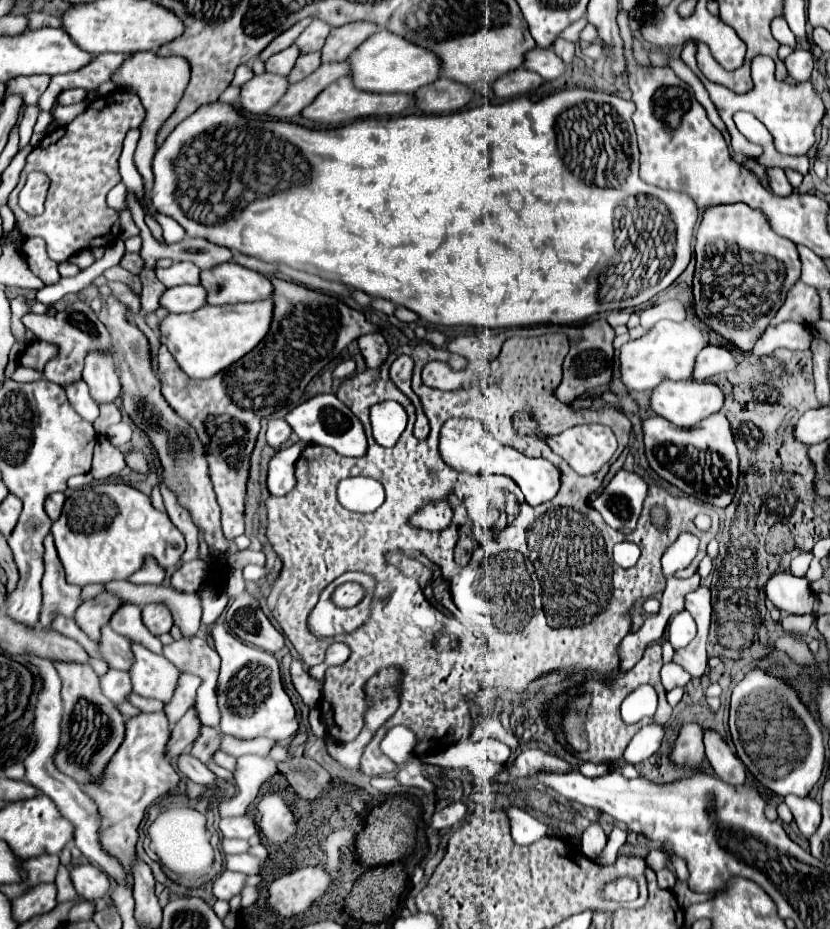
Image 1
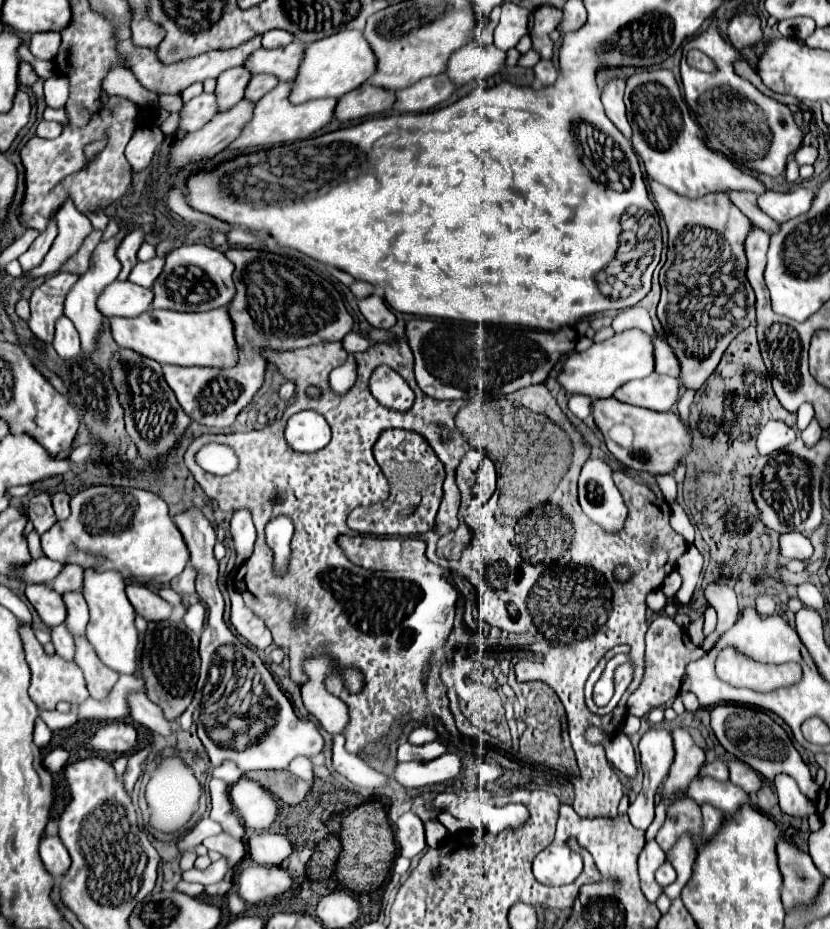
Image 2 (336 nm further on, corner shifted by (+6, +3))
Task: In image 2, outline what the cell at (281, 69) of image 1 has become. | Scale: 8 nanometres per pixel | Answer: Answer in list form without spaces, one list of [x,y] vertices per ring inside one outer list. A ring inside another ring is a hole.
[[[236,66],[226,70],[222,76],[218,76],[218,86],[216,86],[216,96],[220,104],[220,112],[232,108],[246,92],[246,86],[250,82],[252,74],[244,66]]]

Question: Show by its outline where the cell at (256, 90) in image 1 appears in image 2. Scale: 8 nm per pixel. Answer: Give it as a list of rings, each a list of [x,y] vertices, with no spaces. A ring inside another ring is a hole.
[[[200,94],[192,98],[184,108],[182,108],[182,122],[180,128],[186,132],[196,132],[200,130],[206,122],[210,122],[218,114],[218,100],[216,94]]]

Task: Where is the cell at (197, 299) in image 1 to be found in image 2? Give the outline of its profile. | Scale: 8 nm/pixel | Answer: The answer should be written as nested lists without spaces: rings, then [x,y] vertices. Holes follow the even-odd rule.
[[[130,280],[126,282],[112,282],[108,288],[104,288],[100,300],[98,300],[98,308],[100,312],[104,312],[104,316],[140,316],[142,312],[146,312],[152,306],[154,300],[154,292],[152,288],[144,288],[138,284],[132,284]]]

